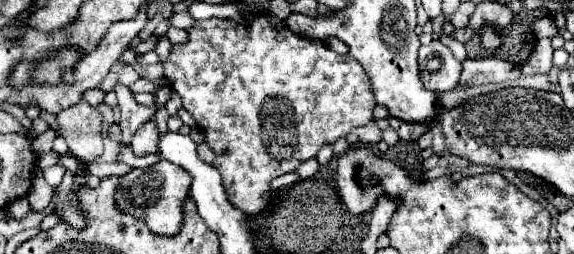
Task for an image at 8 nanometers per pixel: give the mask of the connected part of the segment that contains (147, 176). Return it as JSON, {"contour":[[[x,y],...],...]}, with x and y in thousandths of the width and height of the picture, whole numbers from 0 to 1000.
{"contour":[[[277,634],[256,665],[232,665],[207,697],[204,807],[235,862],[249,862],[267,917],[305,925],[315,894],[315,807],[329,760],[329,728],[333,697],[326,673],[294,634]]]}

